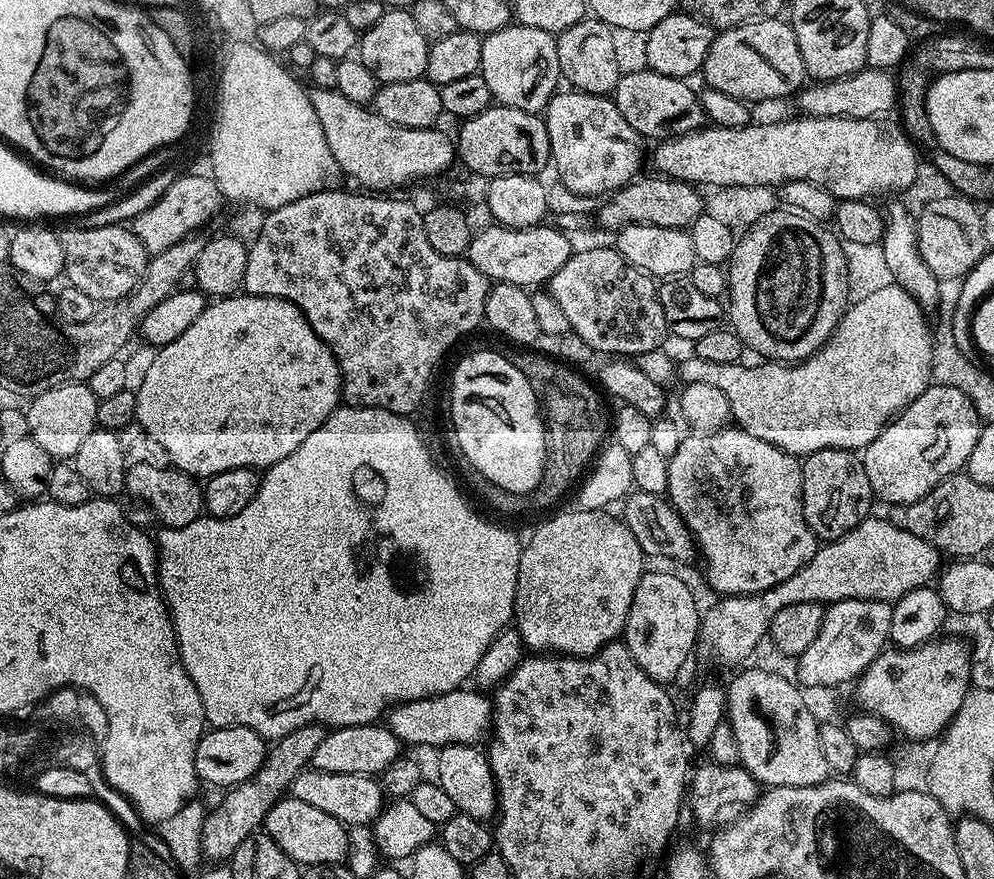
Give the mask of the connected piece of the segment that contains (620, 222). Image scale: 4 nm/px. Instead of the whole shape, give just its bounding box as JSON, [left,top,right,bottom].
[600,174,706,230]

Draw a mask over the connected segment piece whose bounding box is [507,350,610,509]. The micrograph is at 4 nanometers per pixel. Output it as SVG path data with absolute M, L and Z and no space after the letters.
M536 350L512 351L516 352L507 353L508 361L518 366L518 370L526 374L536 389L546 429L544 473L530 500L536 508L555 509L555 504L572 487L572 491L577 487L578 481L589 471L590 465L605 447L604 435L607 437L610 432L610 412L604 409L605 397L595 387L592 389L587 378L576 373L579 371L575 367Z

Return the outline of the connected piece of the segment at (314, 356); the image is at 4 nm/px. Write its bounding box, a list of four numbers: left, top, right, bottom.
[135,294,342,478]

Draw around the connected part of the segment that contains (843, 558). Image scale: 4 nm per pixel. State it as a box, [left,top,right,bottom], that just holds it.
[698,515,941,665]

